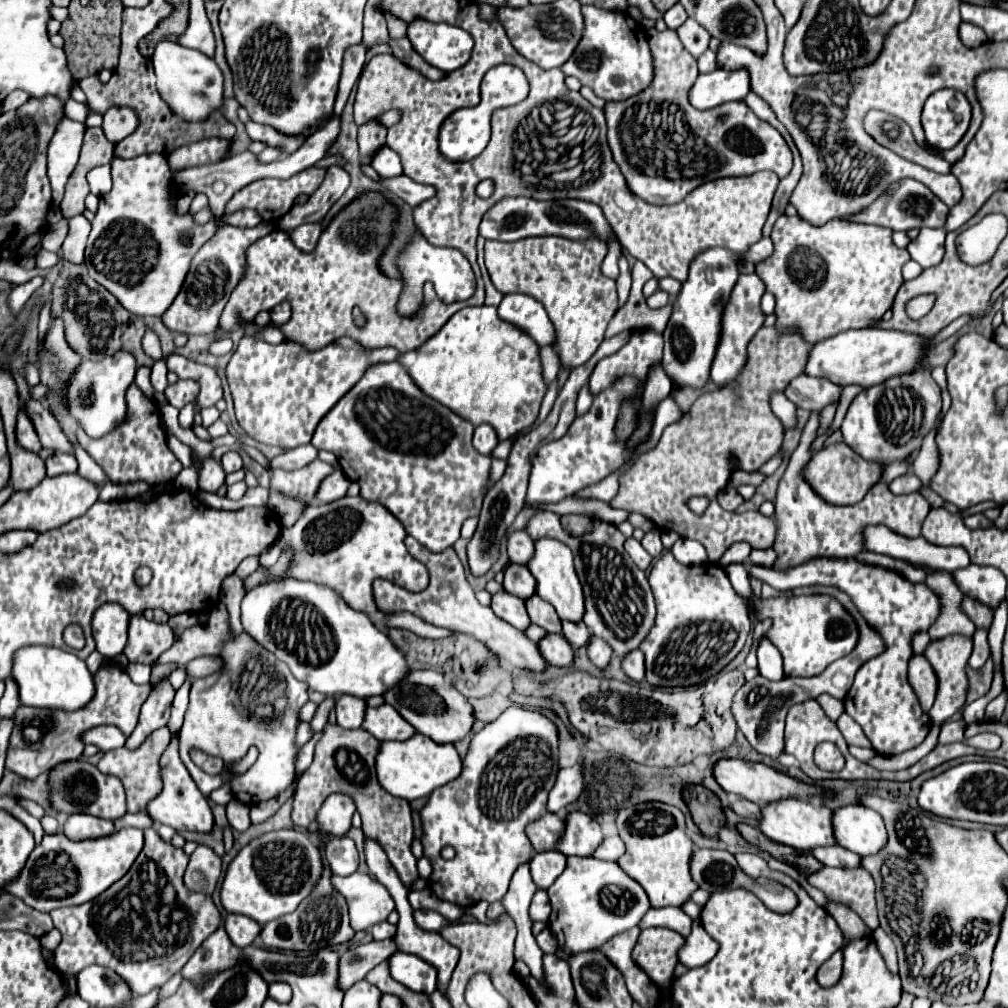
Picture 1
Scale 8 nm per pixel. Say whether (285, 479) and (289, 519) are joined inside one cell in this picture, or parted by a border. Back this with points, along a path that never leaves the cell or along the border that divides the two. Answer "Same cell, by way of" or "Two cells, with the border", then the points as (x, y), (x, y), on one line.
Two cells, with the border (269, 488), (274, 489), (279, 494), (286, 495), (289, 499), (298, 499), (300, 502), (309, 503)

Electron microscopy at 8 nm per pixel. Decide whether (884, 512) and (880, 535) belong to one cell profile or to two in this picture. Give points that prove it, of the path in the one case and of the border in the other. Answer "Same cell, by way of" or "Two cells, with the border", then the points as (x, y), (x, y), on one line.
Two cells, with the border (865, 551), (862, 530), (869, 525), (887, 526), (890, 530), (906, 536), (906, 538), (919, 538), (921, 535)

